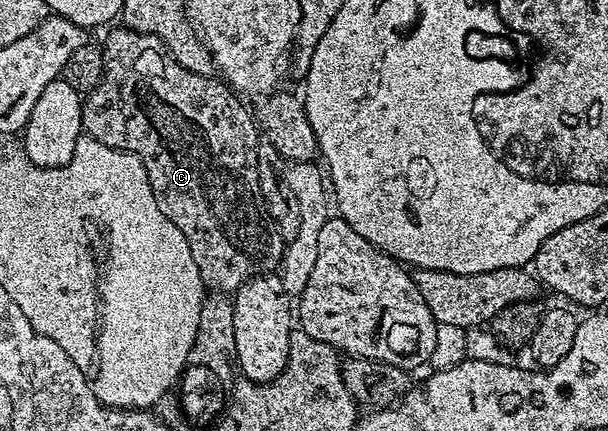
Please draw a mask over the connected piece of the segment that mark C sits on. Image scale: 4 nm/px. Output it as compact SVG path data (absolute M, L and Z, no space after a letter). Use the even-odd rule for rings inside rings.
M123 26L116 27L113 27L111 29L113 32L102 41L102 48L108 52L108 64L112 64L112 72L128 72L128 68L132 68L132 80L136 80L136 88L110 88L101 82L92 92L87 93L83 97L81 106L83 131L106 146L134 154L142 162L150 186L154 190L154 198L158 202L162 214L166 214L166 218L170 218L170 222L174 222L174 226L178 226L178 230L182 230L182 238L186 238L186 242L190 246L194 266L198 266L198 274L204 282L205 289L232 294L254 276L275 273L279 269L280 260L284 257L286 241L266 219L266 213L262 207L260 187L258 186L258 170L256 169L256 148L252 145L252 135L258 131L253 113L249 109L247 112L240 105L239 100L241 101L241 99L232 92L227 84L212 76L194 74L182 67L174 57L168 54L166 45L156 36L132 32ZM180 92L200 92L200 104L194 105L188 112L187 106L179 100Z

